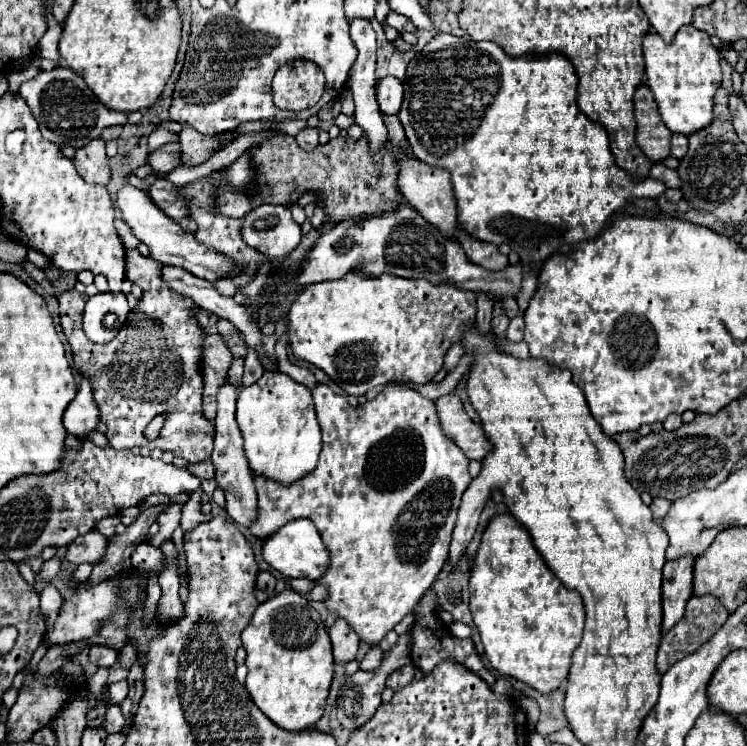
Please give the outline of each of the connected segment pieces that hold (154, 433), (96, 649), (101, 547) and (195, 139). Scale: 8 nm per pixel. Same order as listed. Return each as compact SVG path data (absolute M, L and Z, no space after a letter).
M158 415L156 416L146 427L144 434L147 439L155 439L159 435L159 432L161 431L162 427L164 426L166 422L166 416L165 415Z
M93 644L93 646L91 646L91 650L89 650L89 660L91 660L95 666L111 668L111 666L117 662L117 652L115 652L113 648Z
M91 530L87 532L85 536L81 538L75 538L75 542L71 542L67 546L67 554L65 554L65 560L71 562L73 566L79 566L83 562L89 562L89 564L95 564L103 558L105 554L105 546L107 546L107 538L97 532L97 530Z
M183 126L179 134L179 144L181 144L181 164L185 166L203 164L219 148L217 138L199 134L193 126Z

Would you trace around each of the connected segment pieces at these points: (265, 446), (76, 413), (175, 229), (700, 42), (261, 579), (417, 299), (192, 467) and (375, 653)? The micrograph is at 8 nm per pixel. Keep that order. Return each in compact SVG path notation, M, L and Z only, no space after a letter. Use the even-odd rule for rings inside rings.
M265 370L255 384L241 388L239 400L237 400L237 424L243 432L245 456L253 472L263 476L267 474L269 478L283 484L291 484L303 478L305 474L309 474L317 466L317 458L321 452L321 430L319 430L315 408L313 408L313 398L307 386L295 382L287 374L279 370Z
M83 378L79 384L77 396L71 400L63 414L65 430L73 436L85 436L99 424L99 410L91 394L91 386Z
M125 184L119 192L117 192L117 200L115 206L121 214L121 218L129 224L129 228L133 230L133 234L149 246L149 256L161 264L171 264L171 266L179 266L189 270L191 274L205 278L205 280L217 280L223 278L231 272L233 262L229 258L225 258L223 254L217 254L213 248L209 246L201 246L193 234L185 232L177 222L173 222L171 218L167 218L165 214L159 212L159 208L151 202L149 194L145 190L139 190L131 184Z
M691 24L683 26L675 34L675 42L665 44L659 34L647 32L643 40L643 58L645 58L645 84L651 88L659 114L665 126L671 132L693 134L713 120L713 96L721 84L721 66L719 52L709 42L709 36L701 30L695 30Z
M259 572L257 574L257 588L265 590L267 594L271 594L275 590L275 582L277 582L277 578L273 572Z
M349 272L343 278L305 286L287 312L289 320L289 346L295 358L305 360L321 368L331 380L335 380L347 394L361 396L375 386L395 380L399 384L411 382L423 386L443 366L443 356L451 344L461 340L459 328L475 320L475 292L459 290L451 282L425 282L423 278L395 278L381 274L379 278L367 278L367 274Z
M207 460L207 462L199 462L199 464L189 464L187 470L189 470L191 474L199 476L199 478L213 478L213 474L215 474L215 468L213 468L211 460Z
M373 646L373 648L365 654L365 658L363 658L363 662L361 662L359 668L363 668L363 670L375 670L375 668L379 668L381 662L383 662L383 652L381 652L379 646Z

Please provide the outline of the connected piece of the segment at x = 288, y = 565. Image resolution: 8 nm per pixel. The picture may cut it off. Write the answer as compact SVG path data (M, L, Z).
M295 518L283 524L277 532L263 540L263 558L285 578L309 578L317 580L329 564L329 554L321 542L317 528L307 518Z

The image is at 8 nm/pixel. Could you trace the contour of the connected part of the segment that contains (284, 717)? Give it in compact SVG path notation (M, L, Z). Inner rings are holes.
M283 590L263 604L257 606L249 626L241 634L243 648L247 652L247 682L245 688L251 694L255 706L277 726L285 730L305 730L311 728L321 716L325 708L325 698L329 694L329 684L333 678L333 654L331 654L331 640L325 630L325 624L319 612L313 612L307 598L303 598L295 590Z

